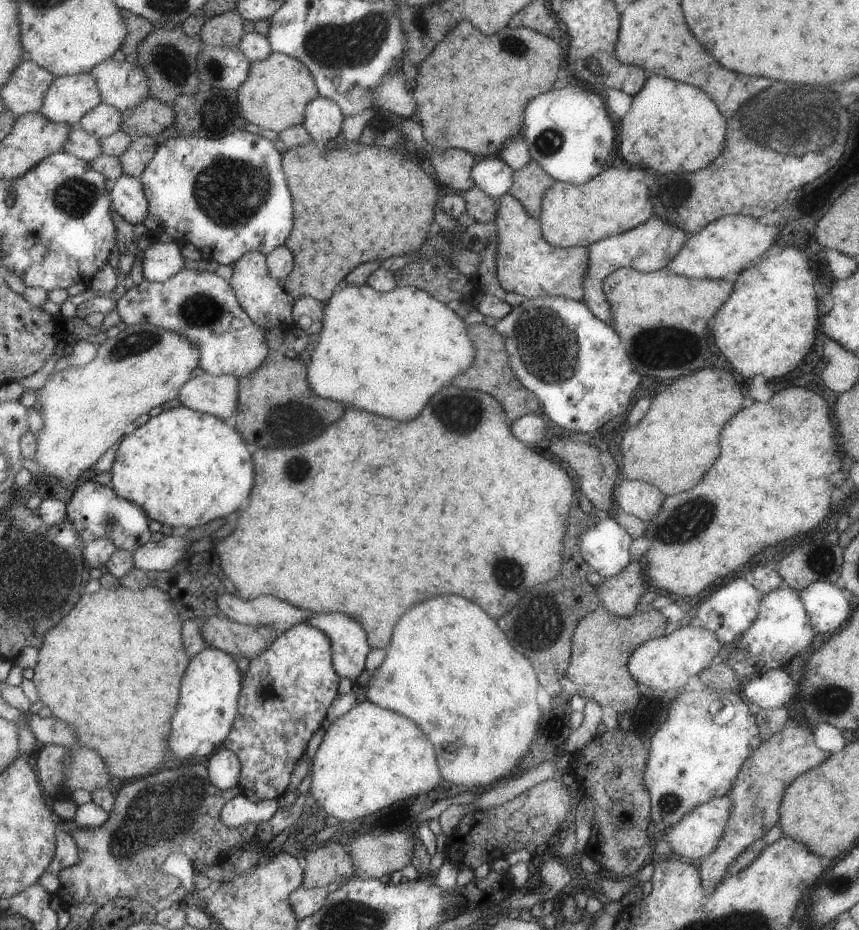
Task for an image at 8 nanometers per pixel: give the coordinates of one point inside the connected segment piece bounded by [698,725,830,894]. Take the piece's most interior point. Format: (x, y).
(758, 792)

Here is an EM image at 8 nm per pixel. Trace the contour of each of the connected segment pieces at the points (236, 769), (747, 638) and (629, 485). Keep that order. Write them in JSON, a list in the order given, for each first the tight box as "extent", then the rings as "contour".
[{"extent":[205,748,242,789],"contour":[[[221,748],[205,762],[212,784],[218,788],[231,789],[239,784],[242,764],[235,752]]]},{"extent":[720,588,817,680],"contour":[[[779,588],[763,595],[759,614],[752,626],[736,643],[724,645],[720,651],[721,660],[726,659],[726,665],[733,668],[742,680],[788,665],[798,652],[802,652],[802,648],[812,642],[817,632],[812,630],[811,617],[806,606],[802,606],[800,595],[795,589]]]},{"extent":[615,480,667,522],"contour":[[[621,480],[615,490],[616,504],[623,512],[632,514],[644,522],[648,522],[659,514],[664,499],[667,498],[656,485],[644,481]]]}]

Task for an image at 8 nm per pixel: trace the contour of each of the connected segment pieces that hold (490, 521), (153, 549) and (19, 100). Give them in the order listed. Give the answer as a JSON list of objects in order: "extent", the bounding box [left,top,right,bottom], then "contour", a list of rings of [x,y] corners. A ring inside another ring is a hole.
[{"extent":[218,386,574,649],"contour":[[[448,386],[442,388],[424,412],[412,422],[396,422],[390,418],[380,418],[355,407],[346,410],[344,420],[338,420],[322,432],[316,440],[288,448],[261,448],[255,454],[256,482],[249,500],[250,506],[242,510],[236,530],[218,544],[220,564],[225,575],[233,582],[237,594],[245,601],[251,601],[262,595],[270,595],[292,606],[308,609],[315,613],[350,614],[360,624],[364,624],[372,648],[387,649],[394,624],[400,616],[414,604],[440,596],[440,594],[458,594],[468,600],[476,600],[480,608],[488,608],[492,616],[504,616],[516,602],[536,584],[547,583],[559,572],[563,561],[562,540],[566,530],[566,520],[574,504],[574,482],[568,472],[556,462],[536,454],[532,448],[516,440],[510,432],[510,422],[504,414],[505,408],[491,394],[476,389],[462,389]],[[334,558],[336,566],[327,564]]]},{"extent":[132,531,190,571],"contour":[[[180,531],[158,542],[147,541],[132,552],[134,568],[143,571],[169,571],[182,559],[190,542]]]},{"extent":[3,59,56,118],"contour":[[[27,59],[14,71],[3,90],[7,110],[18,118],[28,113],[40,112],[44,108],[47,92],[56,79],[55,73]]]}]

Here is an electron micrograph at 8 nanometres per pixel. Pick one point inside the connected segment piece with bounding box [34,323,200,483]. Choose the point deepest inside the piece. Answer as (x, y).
(87, 409)

